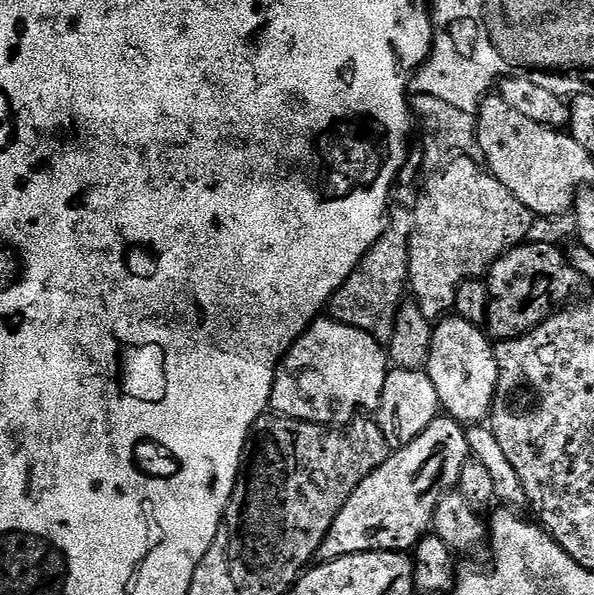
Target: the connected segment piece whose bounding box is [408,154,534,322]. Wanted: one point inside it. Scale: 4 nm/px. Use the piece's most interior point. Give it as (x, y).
(465, 219)

